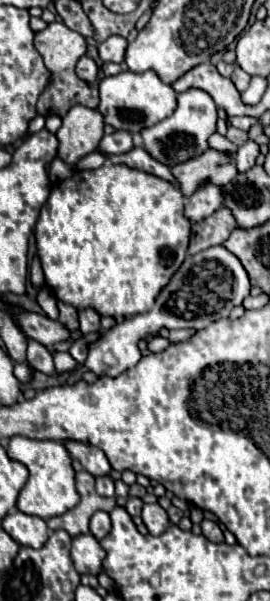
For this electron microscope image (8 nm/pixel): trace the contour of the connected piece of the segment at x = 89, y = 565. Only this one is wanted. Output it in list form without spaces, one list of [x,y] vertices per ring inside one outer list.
[[[83,534],[83,536],[73,538],[71,560],[79,574],[95,574],[97,576],[99,572],[103,572],[103,566],[101,566],[103,558],[105,558],[105,550],[99,546],[95,536]]]

